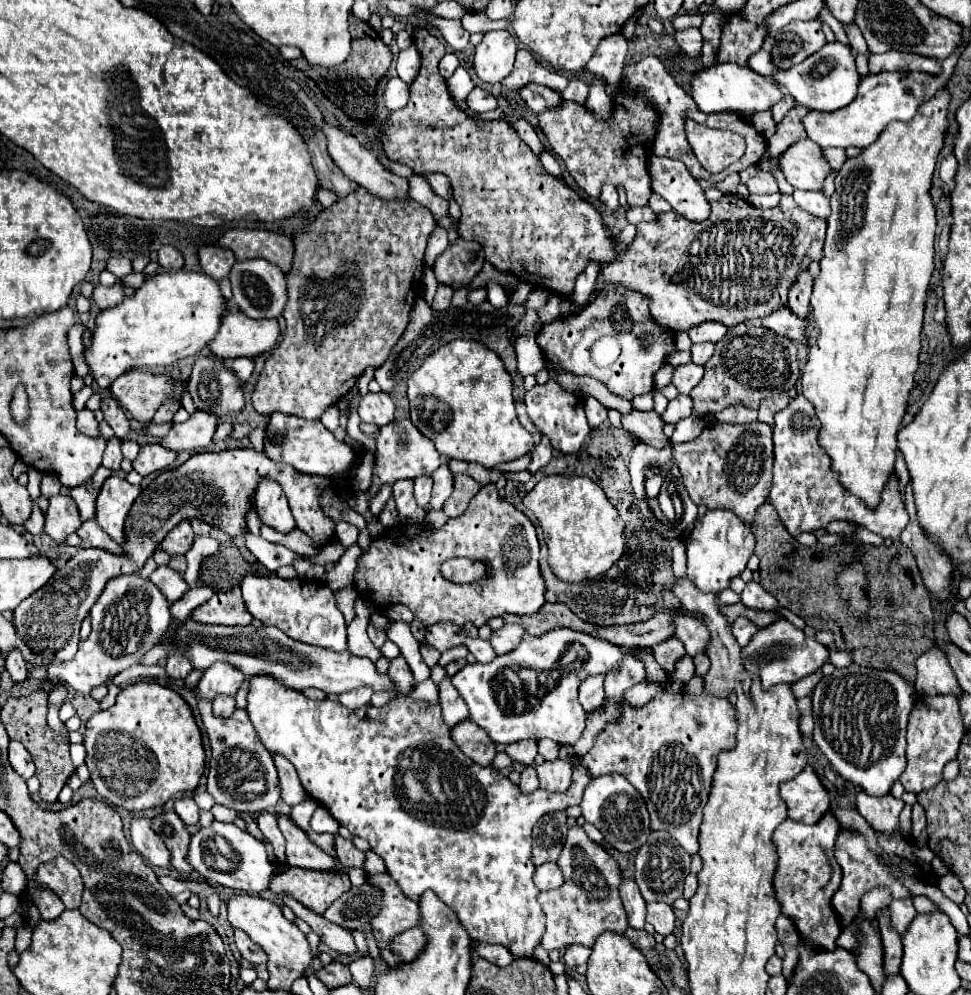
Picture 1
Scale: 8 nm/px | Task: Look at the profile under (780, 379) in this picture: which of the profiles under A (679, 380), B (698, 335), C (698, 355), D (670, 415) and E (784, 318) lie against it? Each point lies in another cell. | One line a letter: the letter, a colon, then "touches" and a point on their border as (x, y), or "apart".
A: touches (699, 381)
B: touches (723, 336)
C: touches (710, 356)
D: touches (691, 405)
E: touches (775, 332)

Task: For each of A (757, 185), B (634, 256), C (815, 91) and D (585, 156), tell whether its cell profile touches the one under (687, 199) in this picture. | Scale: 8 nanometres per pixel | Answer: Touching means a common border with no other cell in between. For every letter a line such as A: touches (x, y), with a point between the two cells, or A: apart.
A: apart
B: touches (692, 220)
C: apart
D: touches (647, 172)

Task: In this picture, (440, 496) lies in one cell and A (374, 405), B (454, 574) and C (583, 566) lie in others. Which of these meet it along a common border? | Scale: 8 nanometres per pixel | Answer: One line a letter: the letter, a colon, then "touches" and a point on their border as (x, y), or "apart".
A: apart
B: apart
C: apart

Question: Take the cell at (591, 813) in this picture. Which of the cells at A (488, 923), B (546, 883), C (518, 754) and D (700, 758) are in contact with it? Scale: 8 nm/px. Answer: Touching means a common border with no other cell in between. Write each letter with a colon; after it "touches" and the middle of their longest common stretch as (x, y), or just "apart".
A: touches (583, 791)
B: apart
C: apart
D: touches (635, 790)

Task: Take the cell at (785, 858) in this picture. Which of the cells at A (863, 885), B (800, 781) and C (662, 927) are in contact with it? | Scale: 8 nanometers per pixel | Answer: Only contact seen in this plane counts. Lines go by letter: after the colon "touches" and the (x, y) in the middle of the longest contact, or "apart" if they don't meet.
A: touches (840, 882)
B: touches (804, 822)
C: apart

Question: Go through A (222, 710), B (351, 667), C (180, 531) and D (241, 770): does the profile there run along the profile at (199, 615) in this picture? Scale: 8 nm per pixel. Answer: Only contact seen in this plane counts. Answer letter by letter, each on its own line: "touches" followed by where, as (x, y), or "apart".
A: apart
B: touches (217, 624)
C: apart
D: apart

